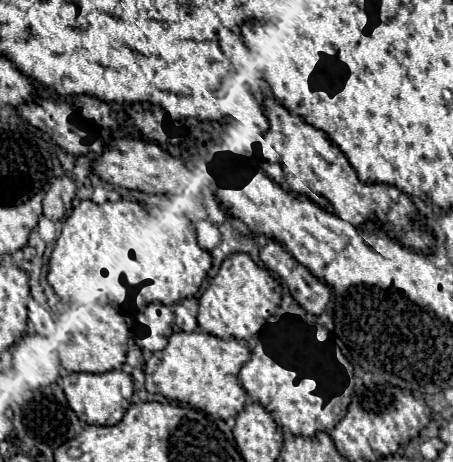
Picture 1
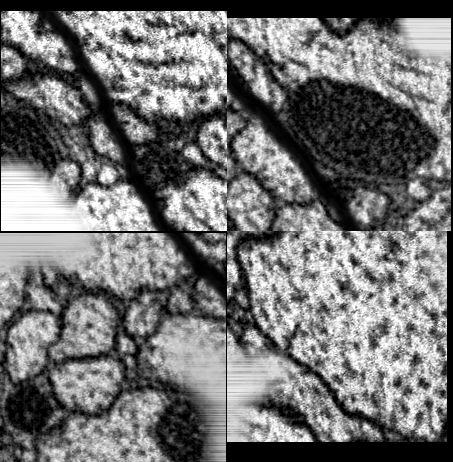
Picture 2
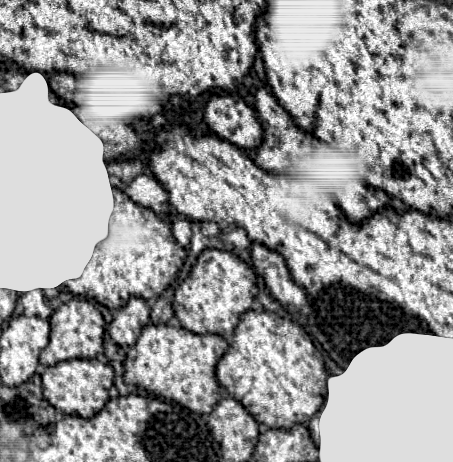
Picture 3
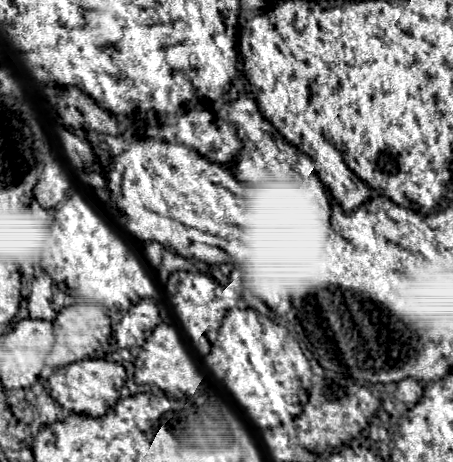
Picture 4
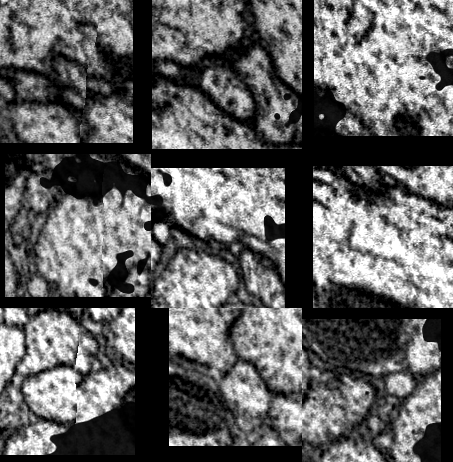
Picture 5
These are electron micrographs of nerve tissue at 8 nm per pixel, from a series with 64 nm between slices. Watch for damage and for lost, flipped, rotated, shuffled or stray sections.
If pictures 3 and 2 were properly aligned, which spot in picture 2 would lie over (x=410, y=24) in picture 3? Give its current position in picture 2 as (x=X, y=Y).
(x=398, y=238)

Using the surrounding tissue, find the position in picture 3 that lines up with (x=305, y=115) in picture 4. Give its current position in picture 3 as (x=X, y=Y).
(x=320, y=100)

